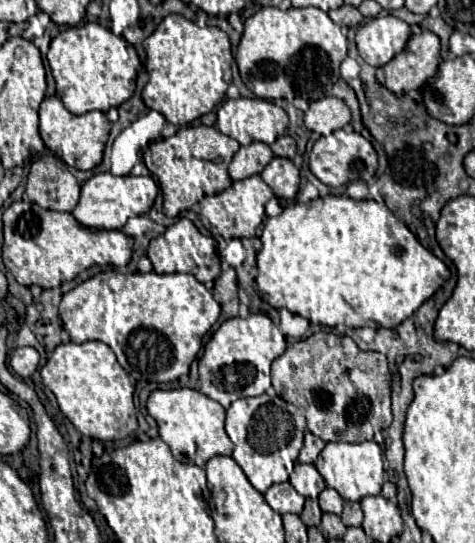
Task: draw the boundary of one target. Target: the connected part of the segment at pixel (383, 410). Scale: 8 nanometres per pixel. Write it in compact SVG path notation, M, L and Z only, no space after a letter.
M320 331L290 345L272 363L272 387L304 413L308 429L324 443L370 441L374 431L392 423L386 357L376 351L360 351L350 337Z

